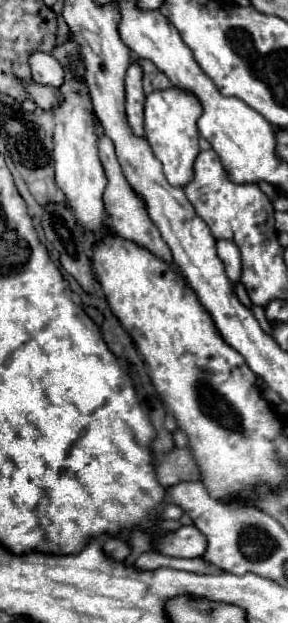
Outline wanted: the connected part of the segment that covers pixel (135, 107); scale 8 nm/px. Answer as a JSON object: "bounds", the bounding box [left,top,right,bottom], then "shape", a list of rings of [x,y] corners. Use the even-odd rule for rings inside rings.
{"bounds":[125,64,143,136],"shape":[[[135,64],[129,66],[125,76],[125,116],[135,136],[143,136],[143,72],[135,68]]]}

